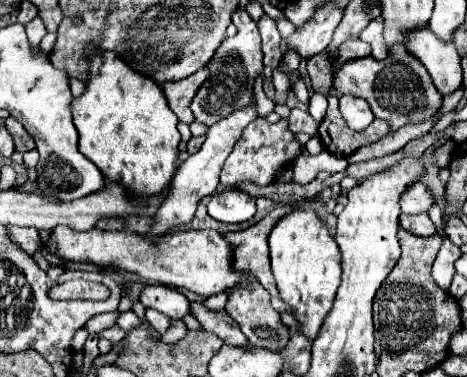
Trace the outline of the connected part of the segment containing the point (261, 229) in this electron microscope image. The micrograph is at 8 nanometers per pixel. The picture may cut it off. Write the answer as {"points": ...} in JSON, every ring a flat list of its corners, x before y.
{"points":[[291,206,273,208,273,210,271,210,267,216,263,216,257,224,249,226,247,230,241,230,241,232,227,232,227,234,223,234,223,238,229,242,229,246,231,246,231,250,233,250,233,262,231,262,233,272,241,272,241,274,245,272,245,274,255,276,255,278,269,290,273,308,279,310,279,312,289,312,289,314,293,314,293,310,289,308,289,304,279,298,279,290,277,290,277,284,275,284,275,278,273,278,273,272,271,272,271,264,269,264,269,246,267,246,267,236,269,236,269,232,271,232,273,224,275,224,281,216,285,216,287,212,291,212]]}

